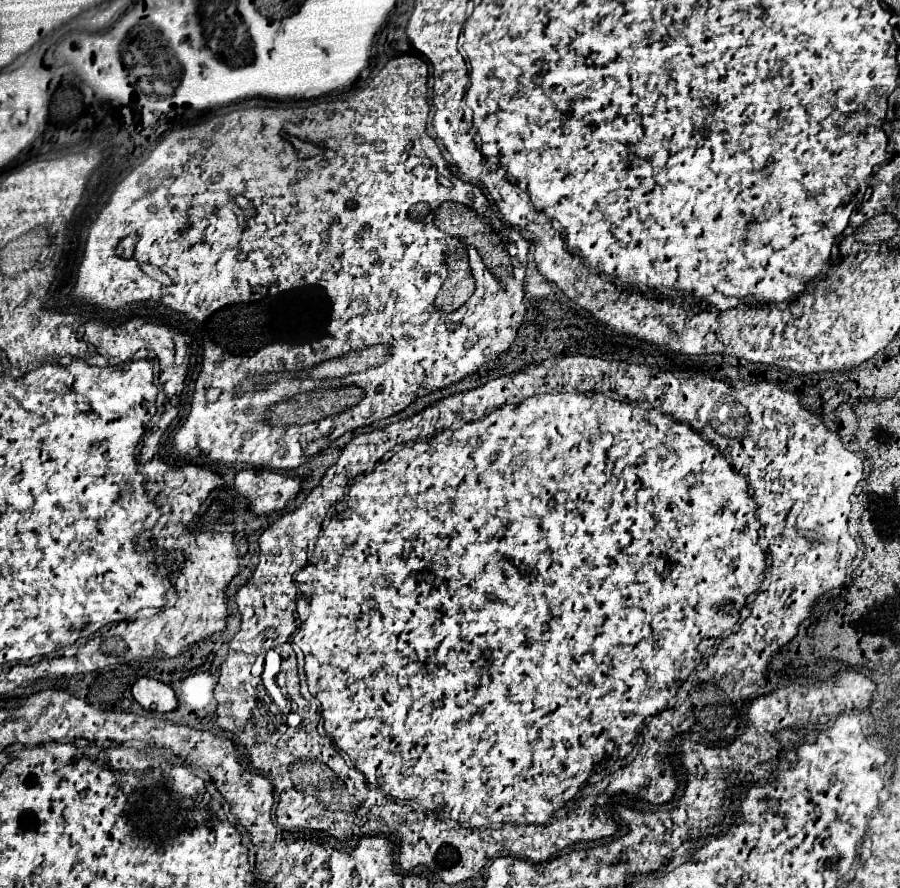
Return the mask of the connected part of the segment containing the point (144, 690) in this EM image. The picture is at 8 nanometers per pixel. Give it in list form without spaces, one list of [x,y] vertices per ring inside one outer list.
[[[140,678],[132,686],[132,696],[148,712],[172,712],[178,708],[174,690],[154,678]]]

